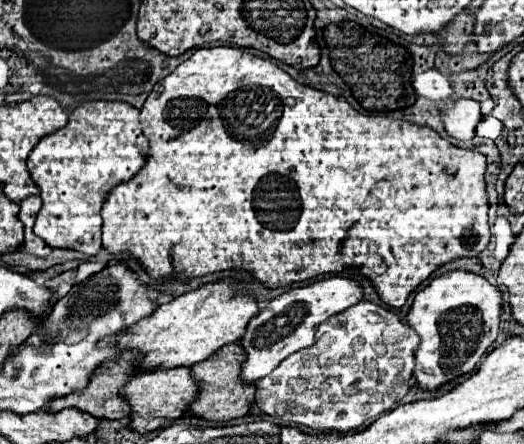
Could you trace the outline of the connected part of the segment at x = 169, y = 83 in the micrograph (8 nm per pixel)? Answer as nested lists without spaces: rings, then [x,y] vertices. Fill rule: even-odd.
[[[239,47],[198,48],[171,75],[155,85],[143,109],[143,129],[149,139],[149,155],[143,169],[129,181],[115,185],[103,201],[103,247],[109,253],[131,251],[153,277],[177,273],[179,279],[191,279],[225,269],[243,269],[267,287],[281,287],[307,281],[325,273],[339,273],[345,265],[355,265],[361,275],[369,277],[379,297],[391,305],[401,307],[409,293],[423,283],[437,267],[457,257],[475,257],[489,243],[487,223],[487,191],[485,191],[485,155],[473,149],[451,145],[431,127],[421,127],[409,121],[393,121],[383,115],[363,115],[355,111],[345,97],[329,95],[309,85],[291,79],[273,61],[253,57]]]

